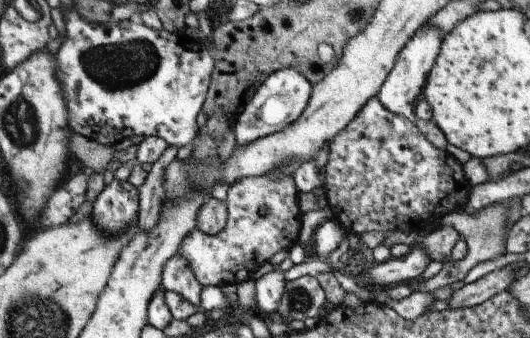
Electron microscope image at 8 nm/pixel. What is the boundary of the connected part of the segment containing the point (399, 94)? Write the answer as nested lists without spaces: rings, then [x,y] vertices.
[[[424,23],[409,37],[406,46],[398,52],[390,74],[386,76],[386,80],[380,86],[378,94],[375,94],[381,104],[386,107],[386,110],[389,110],[392,114],[403,116],[413,123],[415,122],[416,116],[413,113],[414,100],[422,93],[422,88],[426,84],[426,75],[430,72],[430,68],[432,68],[438,56],[441,43],[440,34],[442,32],[438,30],[438,26],[428,26],[428,24]]]

